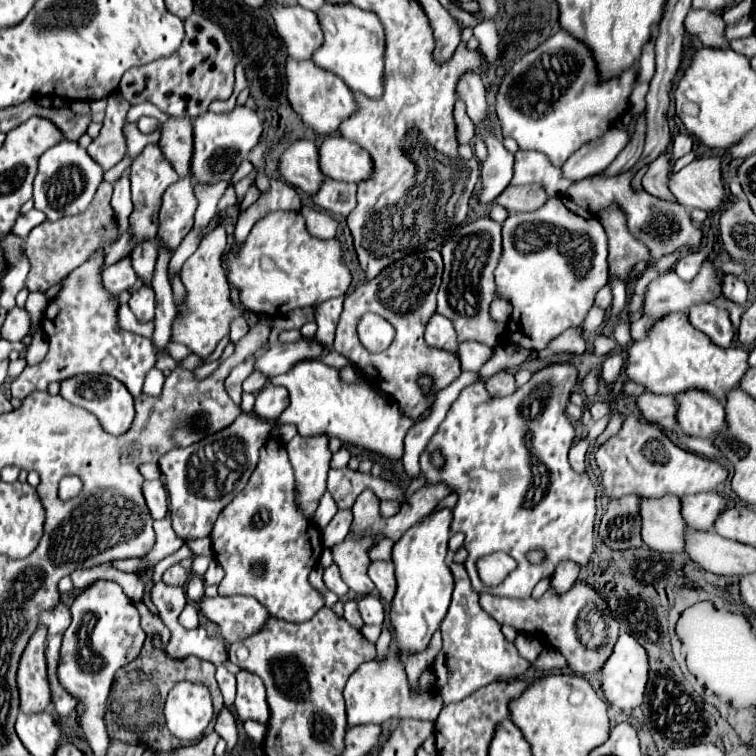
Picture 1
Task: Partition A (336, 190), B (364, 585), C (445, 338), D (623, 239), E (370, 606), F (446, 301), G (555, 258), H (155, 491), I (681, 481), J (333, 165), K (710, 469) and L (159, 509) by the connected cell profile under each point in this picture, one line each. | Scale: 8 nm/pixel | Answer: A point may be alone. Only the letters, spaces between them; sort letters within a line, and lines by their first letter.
A
B
C
D
E
F
G
H L
I K
J

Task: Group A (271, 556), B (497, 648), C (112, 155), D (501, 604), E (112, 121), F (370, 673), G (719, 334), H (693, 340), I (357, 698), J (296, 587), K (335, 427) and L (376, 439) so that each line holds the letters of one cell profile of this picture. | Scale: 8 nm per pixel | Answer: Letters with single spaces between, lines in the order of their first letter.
A J
B
C E
D
F I
G
H
K L

